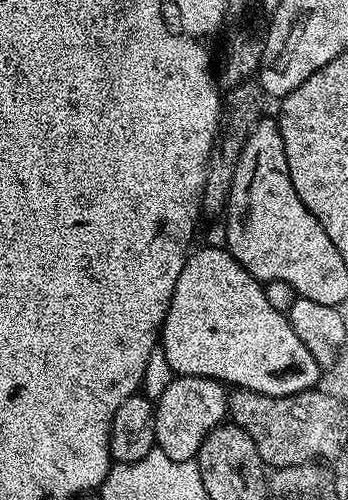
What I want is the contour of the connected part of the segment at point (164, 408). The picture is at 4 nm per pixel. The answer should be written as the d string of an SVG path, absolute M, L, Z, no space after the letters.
M174 375L167 390L155 400L156 447L175 462L194 459L207 434L222 424L228 410L227 388L221 381L206 376Z

